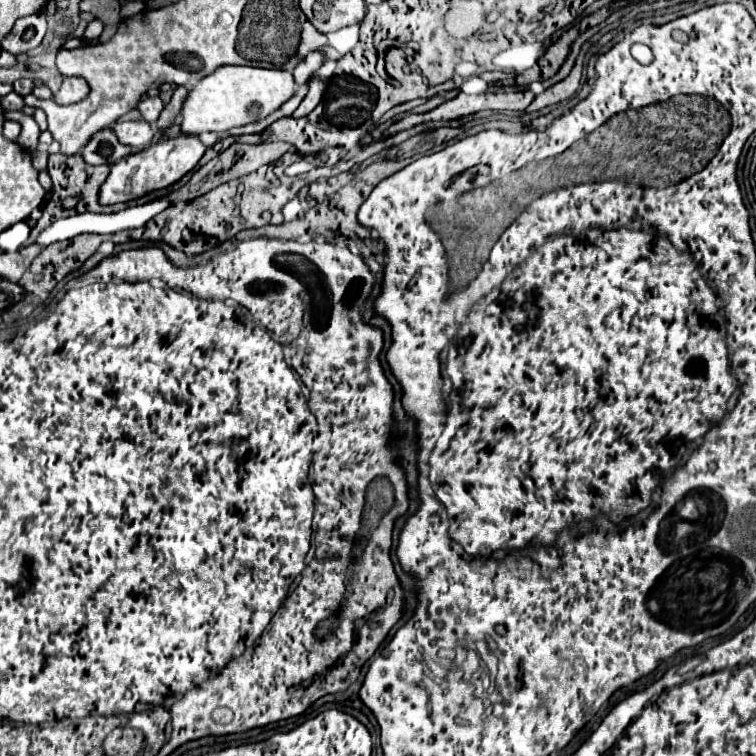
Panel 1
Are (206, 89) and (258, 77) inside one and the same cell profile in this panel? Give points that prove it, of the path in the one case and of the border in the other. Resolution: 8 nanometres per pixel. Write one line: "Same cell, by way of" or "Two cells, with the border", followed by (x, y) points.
Same cell, by way of (231, 88)

